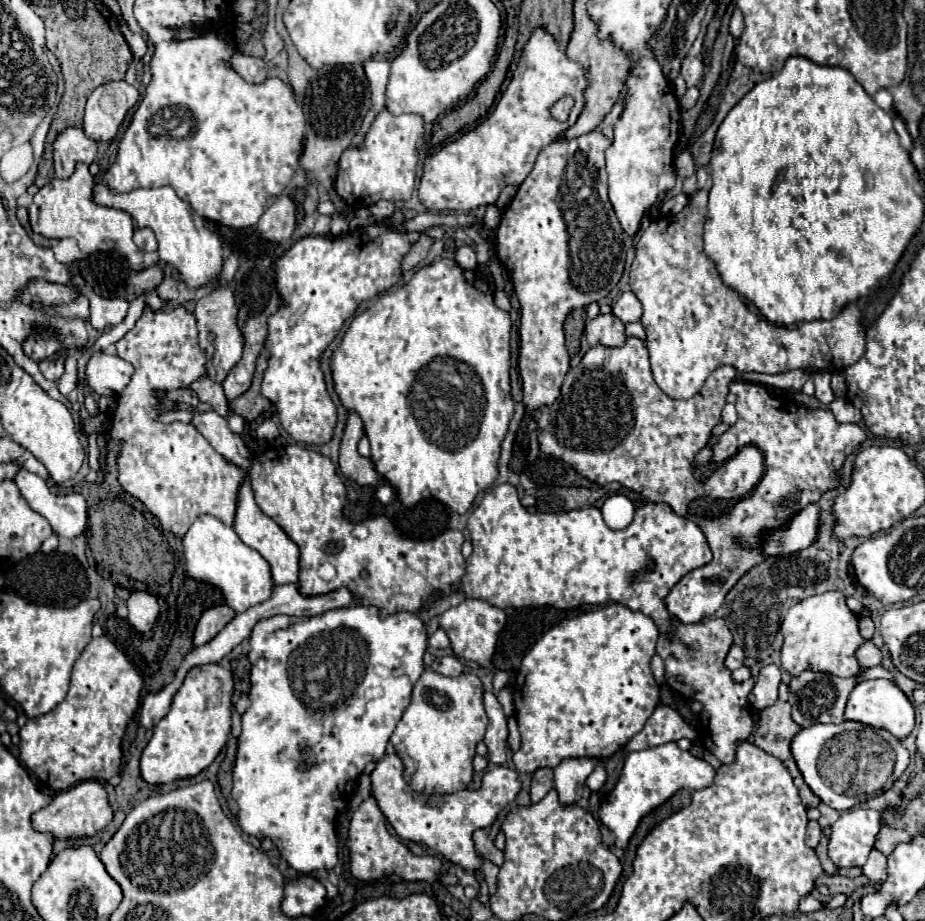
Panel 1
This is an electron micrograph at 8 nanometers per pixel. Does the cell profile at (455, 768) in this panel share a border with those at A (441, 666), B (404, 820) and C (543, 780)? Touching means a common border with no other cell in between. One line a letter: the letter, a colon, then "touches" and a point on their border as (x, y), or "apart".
A: touches (443, 674)
B: touches (403, 767)
C: apart

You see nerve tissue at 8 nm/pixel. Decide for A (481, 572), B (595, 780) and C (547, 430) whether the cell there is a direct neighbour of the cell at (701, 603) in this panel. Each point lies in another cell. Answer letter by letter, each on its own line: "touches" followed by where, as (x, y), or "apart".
A: touches (690, 570)
B: apart
C: touches (763, 471)

